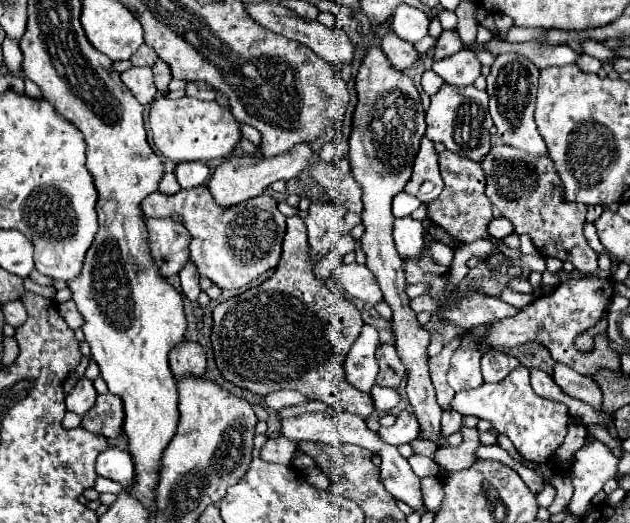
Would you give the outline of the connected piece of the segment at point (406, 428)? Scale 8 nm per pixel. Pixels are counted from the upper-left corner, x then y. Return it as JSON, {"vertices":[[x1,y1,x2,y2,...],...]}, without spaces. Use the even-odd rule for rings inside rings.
{"vertices":[[401,410,401,414,397,416,397,422,393,426,389,426,389,428,379,426,377,434,387,444,395,446,403,443,409,444,409,442,419,438,419,424,417,424,415,414,409,414,407,410]]}

